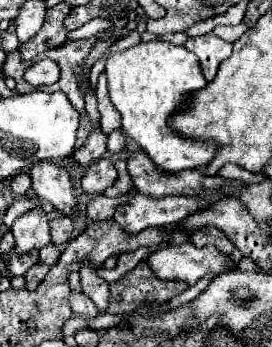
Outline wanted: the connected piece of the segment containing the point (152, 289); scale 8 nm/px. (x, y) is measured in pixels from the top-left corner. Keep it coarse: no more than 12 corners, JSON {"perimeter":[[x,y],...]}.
{"perimeter":[[139,262],[111,282],[109,314],[167,302],[187,286],[163,282]]}

